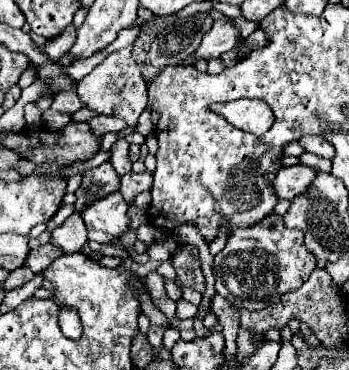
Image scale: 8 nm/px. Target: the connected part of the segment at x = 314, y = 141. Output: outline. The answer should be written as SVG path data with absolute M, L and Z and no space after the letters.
M303 136L299 144L311 154L317 154L321 158L333 158L333 146L323 136Z

